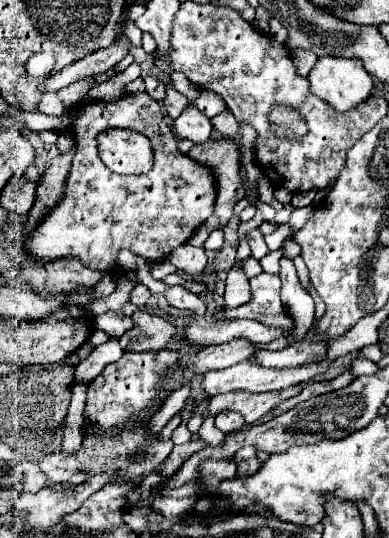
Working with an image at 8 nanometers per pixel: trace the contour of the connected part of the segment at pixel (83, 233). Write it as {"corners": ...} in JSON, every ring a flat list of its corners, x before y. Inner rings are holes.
{"corners":[[126,93,118,101,84,101,80,107,76,107,74,121,72,121,72,133,76,143,76,153,72,159,72,169,66,183,66,195,62,203,46,215,46,219,40,223,40,227,34,231,36,235,30,235,30,239,24,243,24,249,32,253,34,257,42,261,52,261,60,257,78,257,86,267,106,271,108,267,118,265,118,251,130,249,132,253,144,257,146,261,164,261,170,251,178,245,184,245,190,235,200,227,210,215,216,199,214,189,214,177,202,169,196,161,190,161,190,157,178,153,178,139,170,131,170,127,164,123,164,113,160,105,146,93],[108,127,118,129,134,129,150,137,152,151,154,151,154,167,144,175,116,175,112,173,102,161,98,153,98,135,106,131]]}

